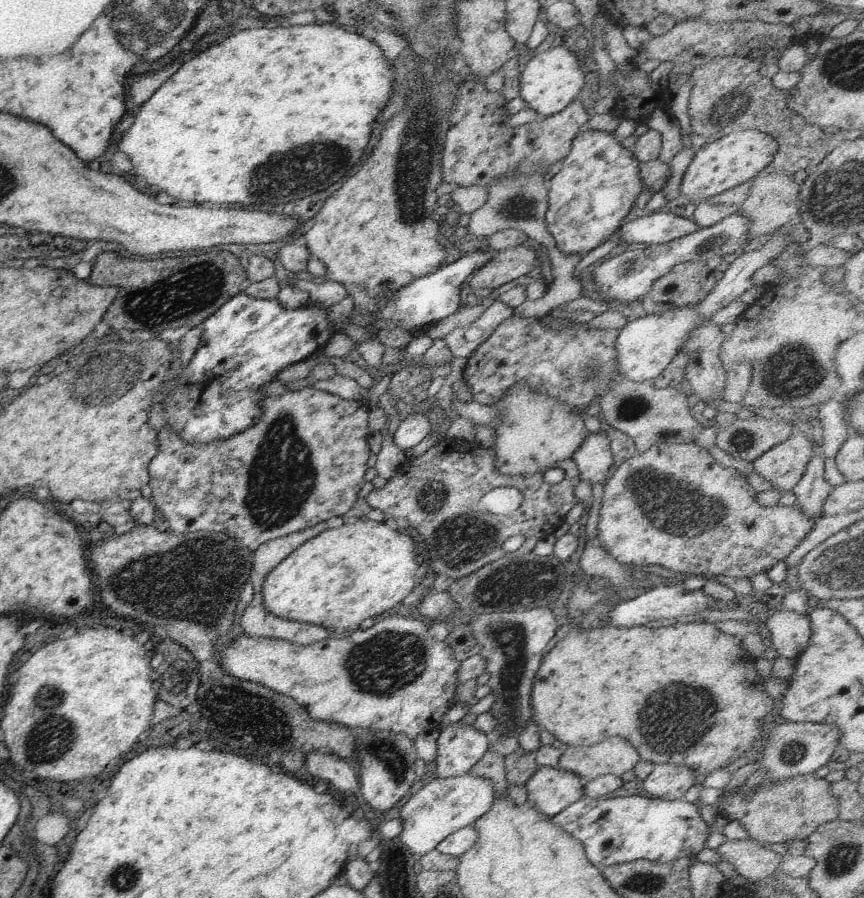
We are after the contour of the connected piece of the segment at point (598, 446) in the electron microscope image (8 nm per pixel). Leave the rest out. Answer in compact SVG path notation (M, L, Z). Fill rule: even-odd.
M588 434L580 444L580 450L571 458L580 470L580 479L593 484L605 484L614 460L610 452L610 440L602 434Z

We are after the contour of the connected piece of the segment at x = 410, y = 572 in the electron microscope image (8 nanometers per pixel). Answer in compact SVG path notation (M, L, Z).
M360 518L355 524L331 528L304 542L298 550L286 556L264 580L262 598L264 608L278 618L316 624L327 630L357 630L368 618L381 618L396 609L396 604L406 598L418 584L418 556L416 537L398 532L394 524Z

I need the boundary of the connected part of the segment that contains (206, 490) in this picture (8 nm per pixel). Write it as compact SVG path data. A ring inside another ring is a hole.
M307 386L299 390L288 390L282 395L275 397L265 397L260 400L260 410L262 415L260 420L254 426L248 427L245 431L224 438L218 442L204 442L204 444L186 444L180 440L178 434L172 432L172 428L166 428L158 434L158 454L152 458L148 470L150 470L150 484L155 506L159 509L160 514L164 515L166 522L169 524L169 531L174 534L187 534L196 531L206 531L213 533L224 533L241 541L242 545L255 551L265 542L289 535L293 532L306 530L316 526L321 522L329 520L332 517L344 516L349 512L358 501L358 493L366 483L364 476L368 469L368 459L370 458L370 444L367 437L370 434L368 429L369 403L364 400L346 400L338 395L333 395L327 391L315 389Z

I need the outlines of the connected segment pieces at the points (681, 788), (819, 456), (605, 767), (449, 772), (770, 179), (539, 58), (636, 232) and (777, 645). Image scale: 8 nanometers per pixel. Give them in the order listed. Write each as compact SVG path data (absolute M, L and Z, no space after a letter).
M657 764L650 776L639 783L648 794L668 800L680 800L696 783L694 770L686 766Z
M816 442L814 456L810 458L802 480L792 488L798 510L803 510L804 514L814 520L825 516L822 506L834 488L824 479L824 459L822 445Z
M608 738L600 744L582 748L568 748L563 752L558 766L574 772L584 783L595 778L614 774L618 777L633 770L638 764L634 746L624 738Z
M462 720L448 724L442 729L436 744L438 746L438 753L435 757L436 779L466 774L486 754L486 751L491 746L488 733L480 732L472 724L466 725L462 723Z
M781 172L754 178L748 198L740 207L742 214L750 218L750 228L748 228L750 239L761 234L773 233L787 221L791 221L793 217L796 218L799 214L800 187L794 179L794 173Z
M564 44L550 47L529 58L525 64L524 71L519 76L520 96L527 107L538 114L538 118L548 118L556 112L562 112L572 100L579 98L581 91L587 86L586 80L584 66L580 66L580 58L576 58L572 47Z
M667 208L622 223L615 236L627 244L636 242L636 244L656 245L678 240L696 230L699 230L699 227L694 221L676 215L674 209Z
M782 610L764 621L770 630L770 642L778 654L795 660L800 658L812 638L809 613Z

